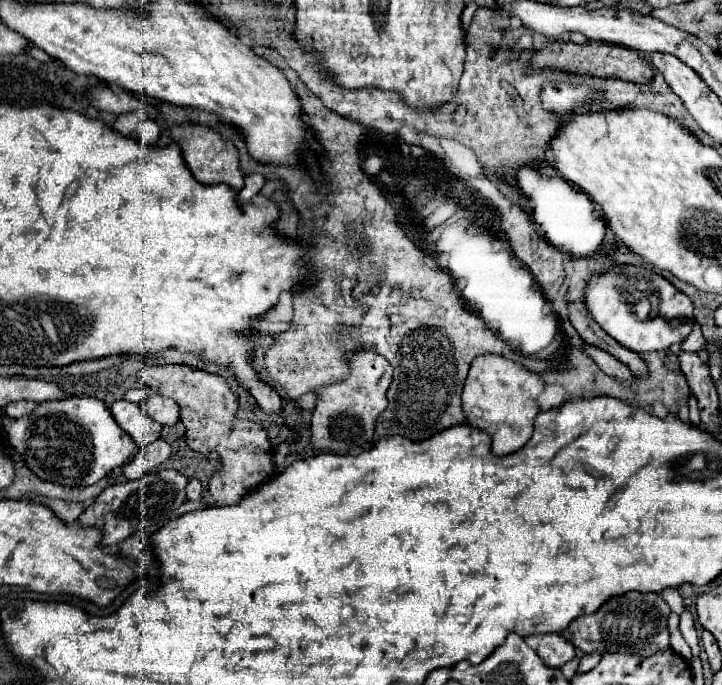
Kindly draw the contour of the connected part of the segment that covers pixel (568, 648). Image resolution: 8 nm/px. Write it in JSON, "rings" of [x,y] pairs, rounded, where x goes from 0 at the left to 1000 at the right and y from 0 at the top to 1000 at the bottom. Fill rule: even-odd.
{"rings":[[[738,926],[738,928],[730,928],[727,937],[763,975],[777,975],[783,966],[796,961],[796,946],[774,926]]]}

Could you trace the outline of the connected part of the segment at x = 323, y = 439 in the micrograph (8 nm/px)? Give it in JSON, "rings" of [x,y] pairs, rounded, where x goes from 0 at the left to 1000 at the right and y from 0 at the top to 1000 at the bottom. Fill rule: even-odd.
{"rings":[[[492,511],[481,523],[483,549],[472,558],[436,566],[439,590],[431,610],[434,651],[467,663],[494,663],[517,639],[519,613],[536,596],[536,566],[542,561],[542,531],[517,511]]]}

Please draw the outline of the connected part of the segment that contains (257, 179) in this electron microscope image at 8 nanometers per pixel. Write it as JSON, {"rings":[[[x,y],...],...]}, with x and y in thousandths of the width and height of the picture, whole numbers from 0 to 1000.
{"rings":[[[359,251],[342,254],[339,257],[339,274],[331,280],[331,292],[334,295],[345,295],[353,283],[359,283],[364,269],[367,269],[367,257],[364,254],[359,254]]]}

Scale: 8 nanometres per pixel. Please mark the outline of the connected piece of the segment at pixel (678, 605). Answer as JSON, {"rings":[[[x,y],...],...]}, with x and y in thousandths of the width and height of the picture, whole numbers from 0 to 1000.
{"rings":[[[924,858],[916,864],[917,873],[925,882],[929,892],[940,899],[949,892],[949,886],[945,879],[945,872],[939,861]]]}

